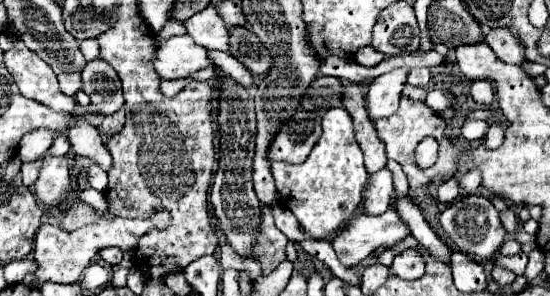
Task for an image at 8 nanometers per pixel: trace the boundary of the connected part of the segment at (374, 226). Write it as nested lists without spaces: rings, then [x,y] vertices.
[[[388,208],[384,214],[380,216],[366,216],[366,214],[356,214],[346,230],[340,230],[334,238],[330,238],[330,244],[336,250],[338,260],[346,266],[346,268],[354,268],[356,264],[360,264],[364,258],[368,258],[374,250],[378,248],[390,248],[394,244],[398,244],[400,240],[404,240],[410,234],[410,228],[398,218],[394,208]]]

